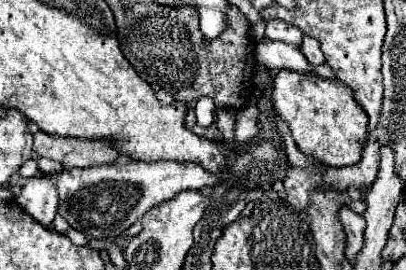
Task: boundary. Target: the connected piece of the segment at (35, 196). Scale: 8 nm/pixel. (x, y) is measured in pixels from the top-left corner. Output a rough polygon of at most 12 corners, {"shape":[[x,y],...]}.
{"shape":[[49,177],[23,185],[17,203],[41,225],[51,225],[59,197]]}

